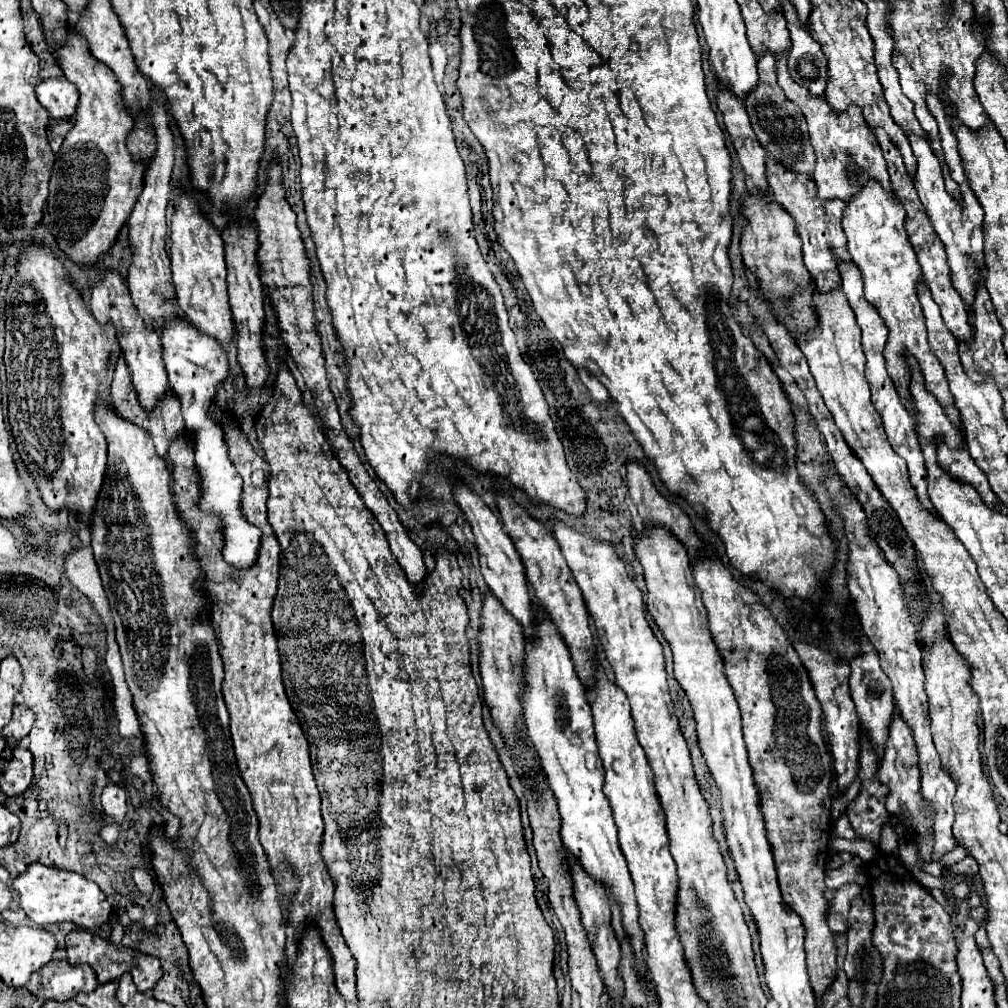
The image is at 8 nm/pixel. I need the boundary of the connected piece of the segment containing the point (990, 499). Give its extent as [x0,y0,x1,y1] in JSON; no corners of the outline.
[939,442,997,506]

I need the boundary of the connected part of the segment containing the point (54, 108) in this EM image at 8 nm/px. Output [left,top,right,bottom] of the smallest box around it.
[35,78,79,118]

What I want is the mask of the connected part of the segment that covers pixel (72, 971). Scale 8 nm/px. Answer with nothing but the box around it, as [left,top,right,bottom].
[27,960,99,1002]

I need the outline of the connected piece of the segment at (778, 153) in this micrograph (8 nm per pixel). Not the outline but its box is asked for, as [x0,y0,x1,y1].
[745,54,815,176]

